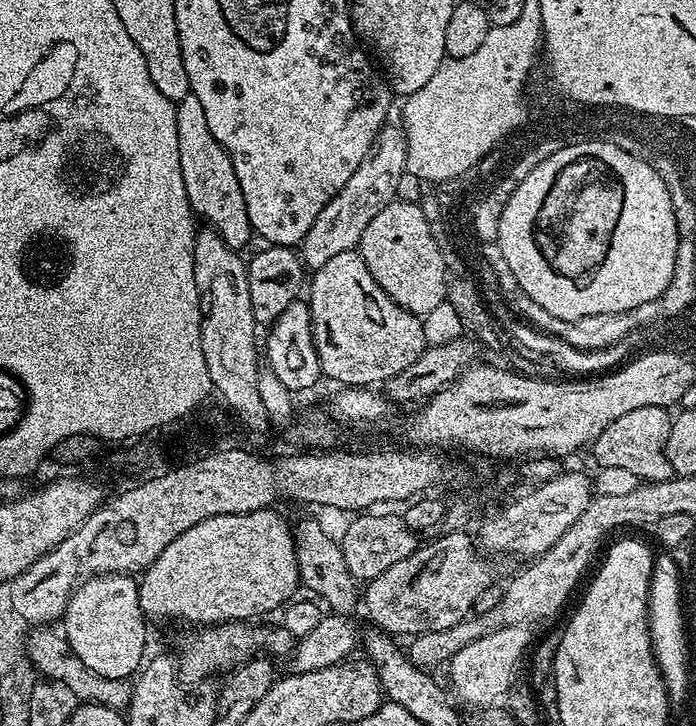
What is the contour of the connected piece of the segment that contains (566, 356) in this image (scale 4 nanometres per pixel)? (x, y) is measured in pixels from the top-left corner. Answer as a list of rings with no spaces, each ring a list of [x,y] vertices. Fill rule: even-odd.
[[[496,290],[490,294],[487,293],[486,296],[488,311],[491,312],[492,319],[502,329],[503,335],[507,339],[509,336],[510,339],[517,340],[526,351],[537,352],[538,355],[545,356],[560,371],[557,372],[560,374],[571,374],[576,378],[588,378],[593,374],[604,374],[609,370],[621,367],[629,358],[635,357],[641,350],[649,347],[649,333],[643,330],[626,334],[626,338],[622,338],[622,342],[614,342],[614,346],[606,346],[600,350],[578,350],[574,346],[570,346],[570,342],[562,342],[558,338],[547,336],[546,333],[538,331],[530,324],[525,324],[519,316],[515,316],[508,304],[504,305],[503,299],[505,300],[505,297]]]

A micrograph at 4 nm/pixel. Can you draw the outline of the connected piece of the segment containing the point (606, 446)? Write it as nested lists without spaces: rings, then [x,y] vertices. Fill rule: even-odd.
[[[638,406],[638,410],[630,410],[630,414],[622,414],[622,418],[610,422],[610,426],[606,426],[606,430],[602,430],[602,434],[598,434],[598,438],[592,441],[590,453],[592,452],[600,468],[622,466],[622,470],[630,470],[630,474],[649,484],[669,480],[674,473],[670,466],[670,458],[666,458],[666,438],[670,438],[672,418],[673,413],[662,406]]]

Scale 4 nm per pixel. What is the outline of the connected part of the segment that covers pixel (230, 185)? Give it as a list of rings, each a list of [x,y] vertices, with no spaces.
[[[188,91],[186,98],[175,101],[176,121],[178,122],[178,162],[182,162],[182,182],[186,186],[186,198],[190,202],[193,213],[207,227],[219,234],[231,248],[244,250],[248,239],[253,239],[252,223],[246,214],[246,198],[242,198],[242,186],[238,186],[238,174],[234,174],[234,162],[230,162],[230,154],[210,134],[210,125],[206,122],[206,114],[202,110],[202,102],[196,95]]]

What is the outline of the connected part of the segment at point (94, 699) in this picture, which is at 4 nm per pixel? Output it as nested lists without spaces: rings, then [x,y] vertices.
[[[36,626],[24,638],[24,656],[40,671],[39,675],[54,682],[63,682],[70,690],[74,690],[77,701],[101,704],[117,710],[127,709],[128,703],[132,700],[133,681],[122,678],[102,678],[102,674],[94,674],[94,670],[86,667],[82,658],[72,653],[72,648],[63,635],[57,629],[55,632],[54,629],[55,627],[52,626]]]

